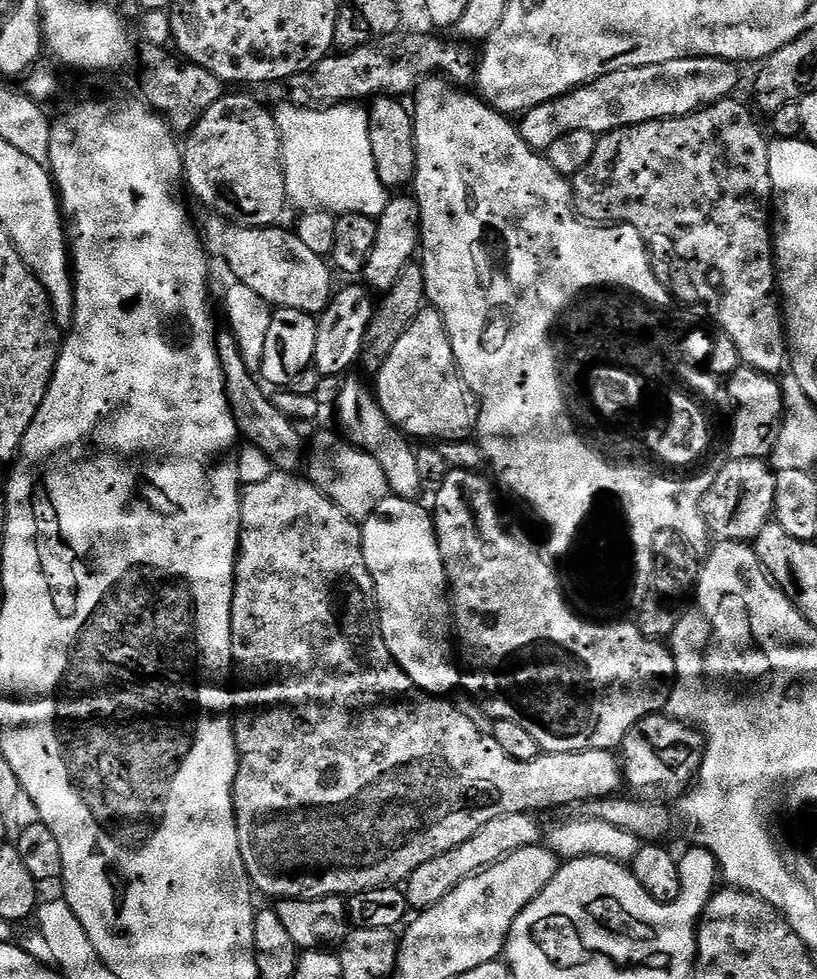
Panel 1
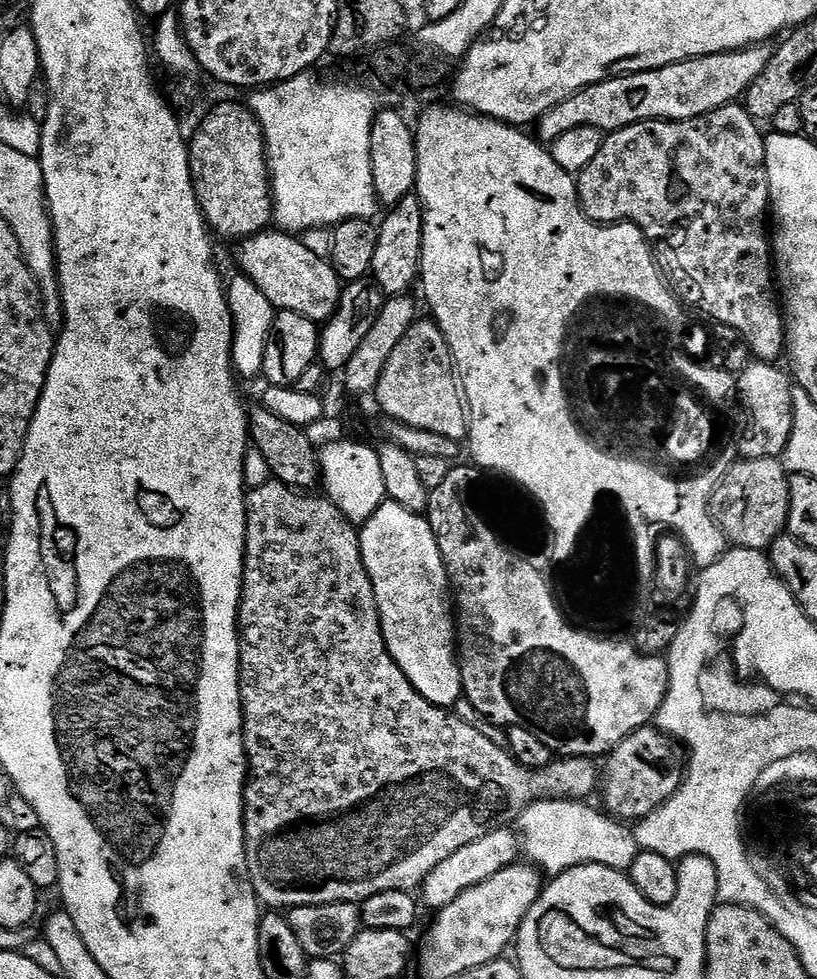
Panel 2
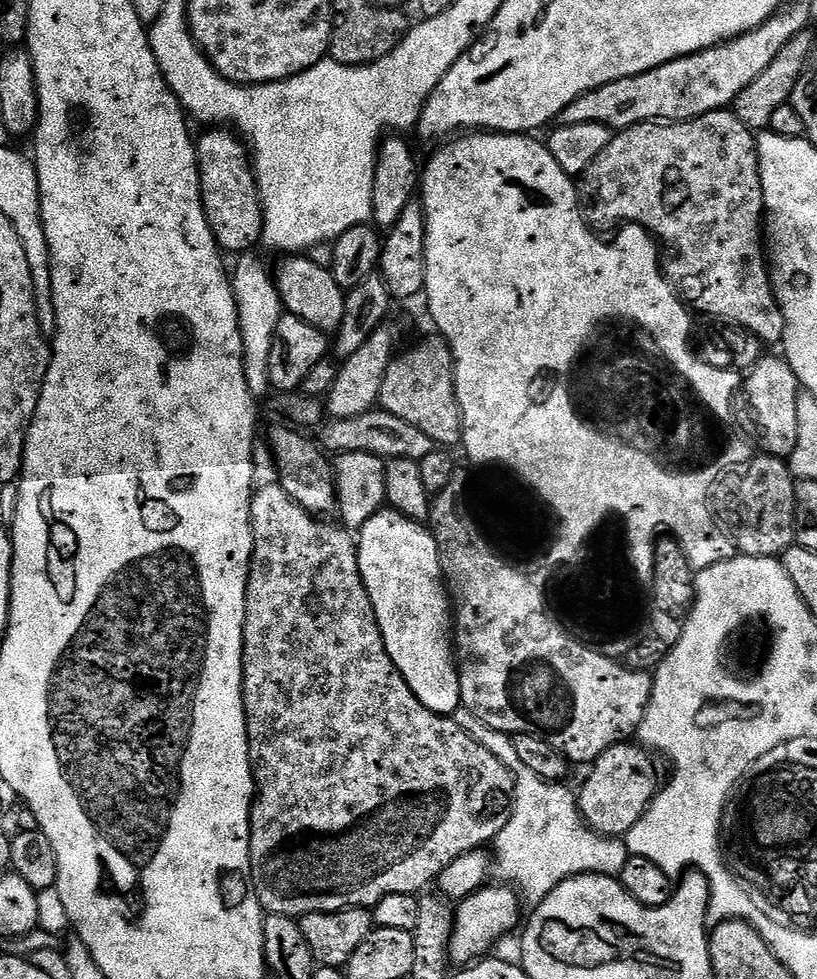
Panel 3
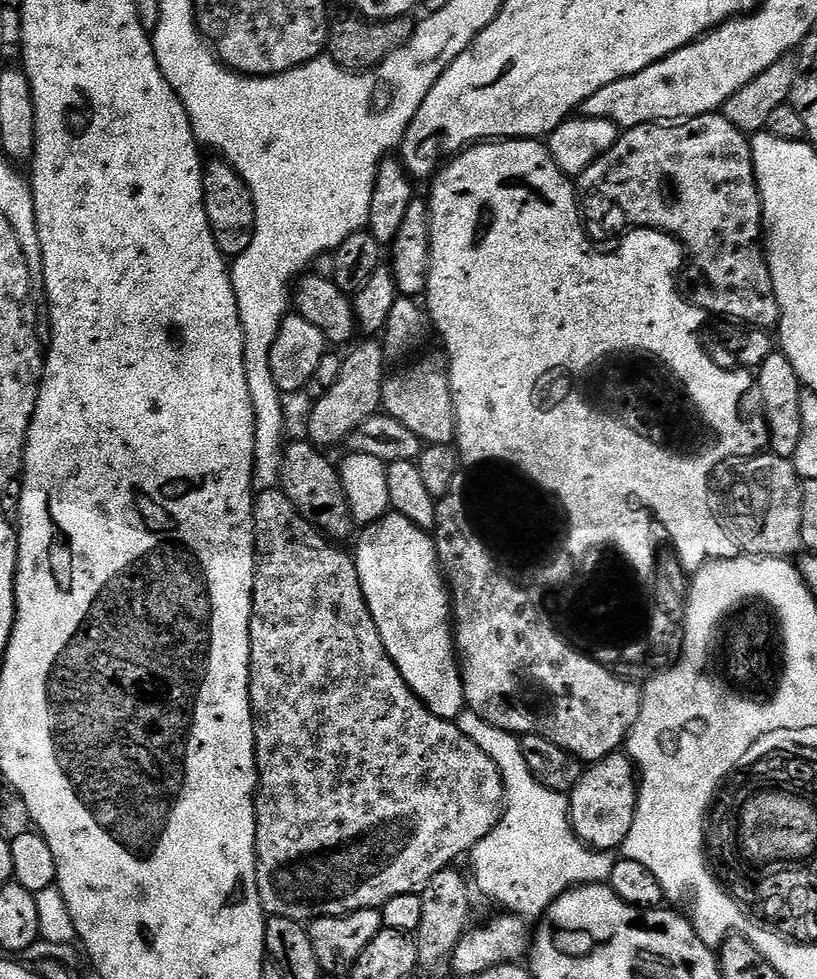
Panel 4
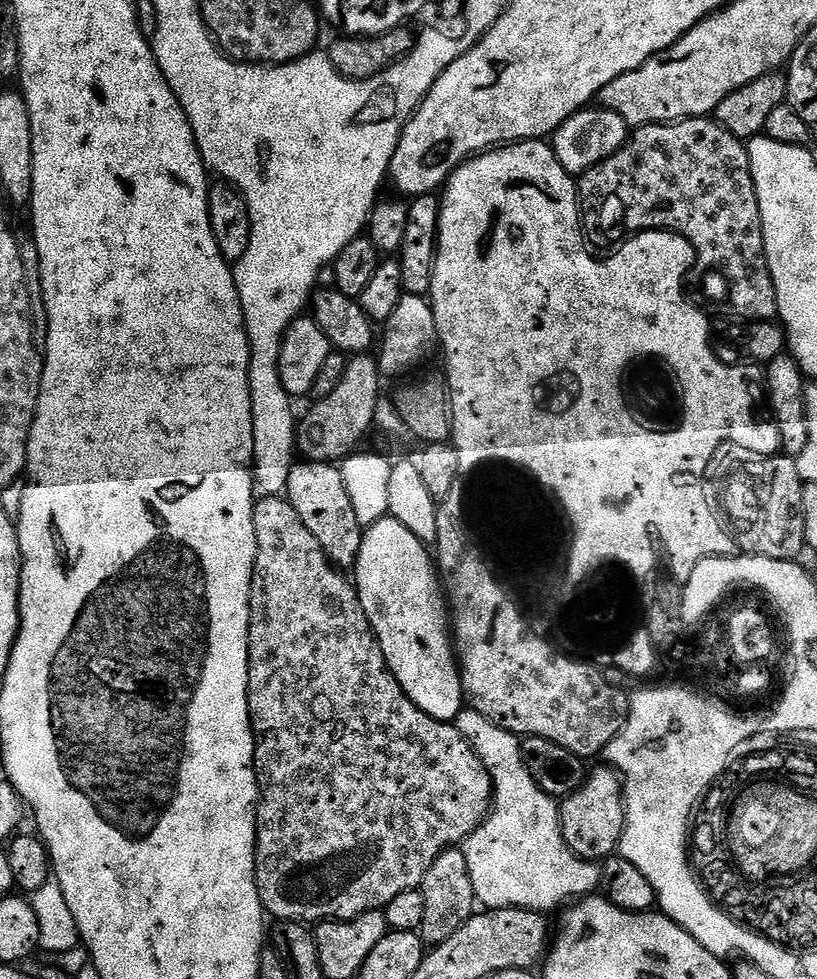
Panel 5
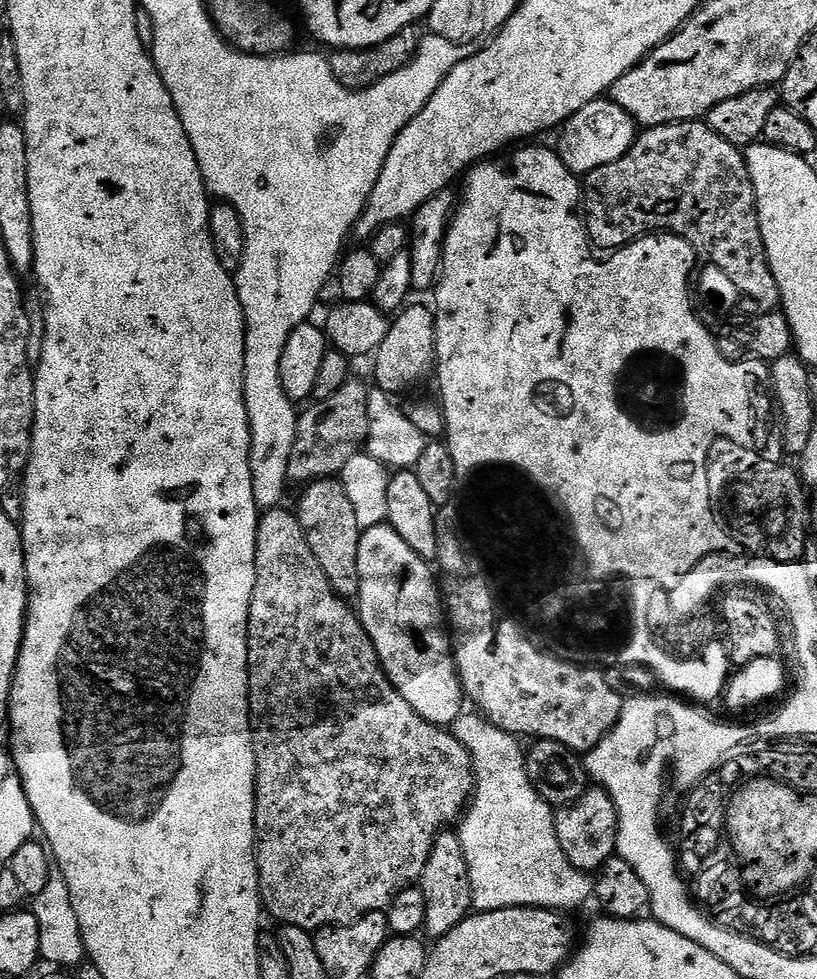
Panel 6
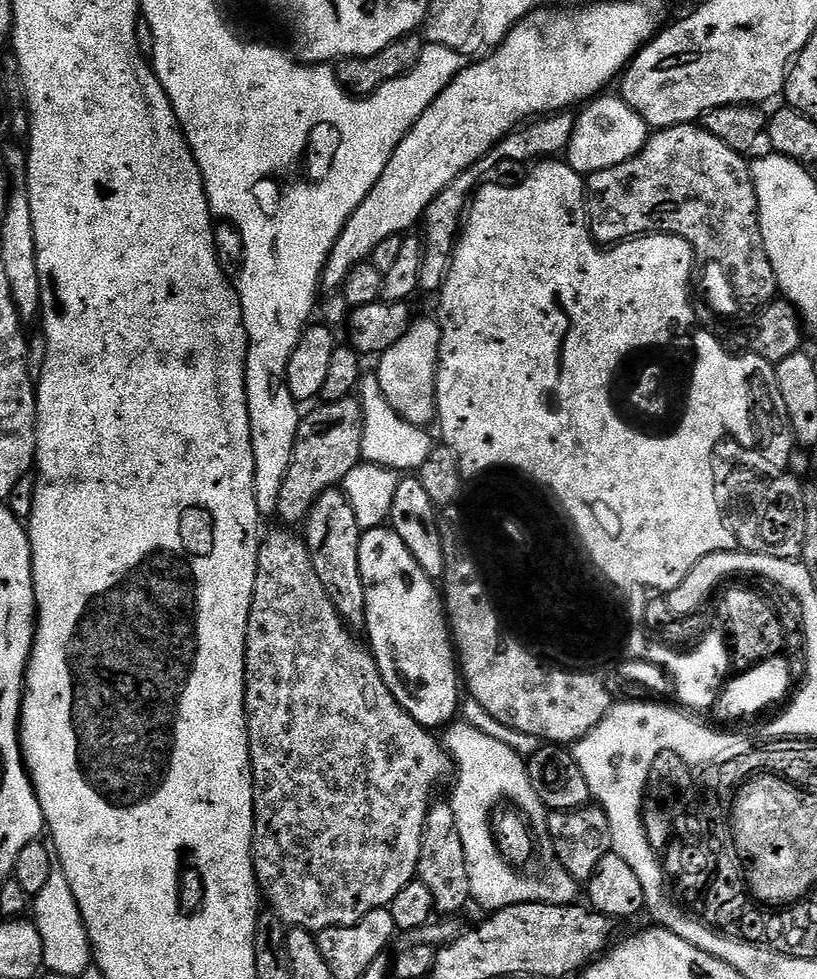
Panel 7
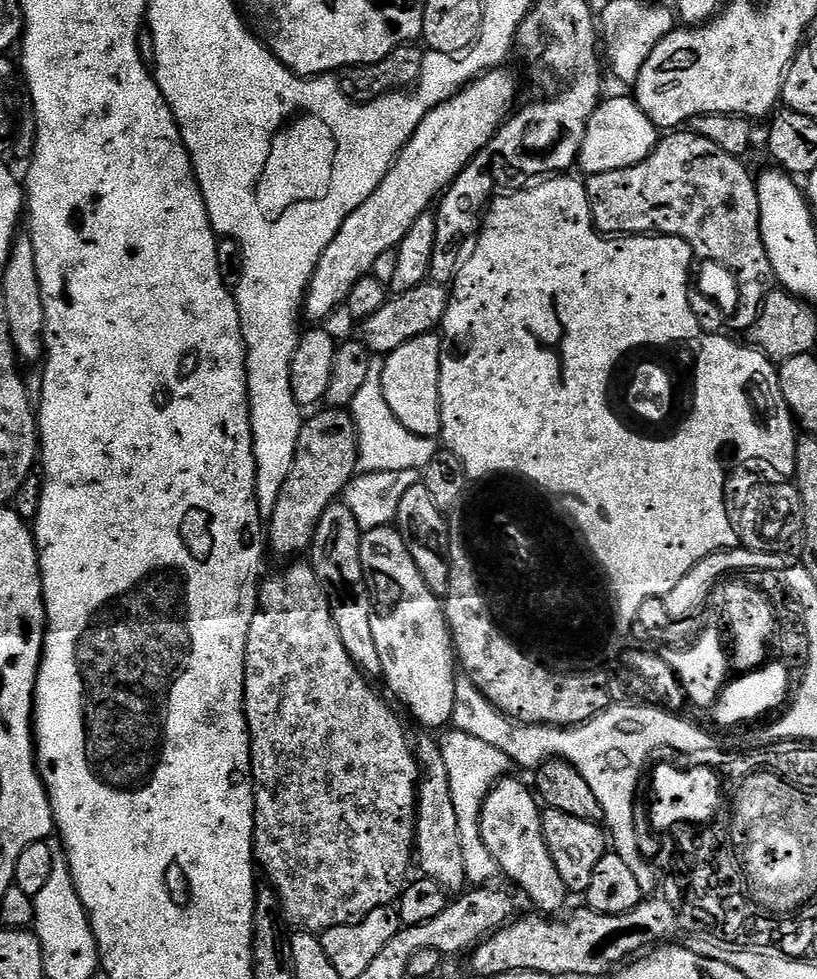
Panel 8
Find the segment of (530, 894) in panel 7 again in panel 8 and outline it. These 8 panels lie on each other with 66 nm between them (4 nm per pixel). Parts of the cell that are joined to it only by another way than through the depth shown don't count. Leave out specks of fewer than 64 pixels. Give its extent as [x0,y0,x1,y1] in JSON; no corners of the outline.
[439,730,513,886]

